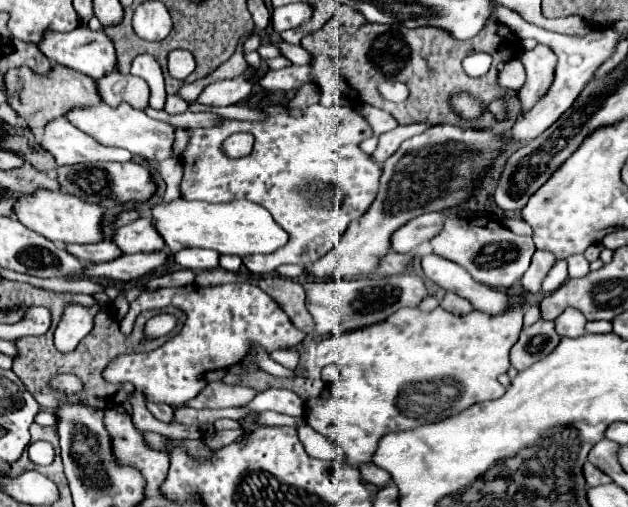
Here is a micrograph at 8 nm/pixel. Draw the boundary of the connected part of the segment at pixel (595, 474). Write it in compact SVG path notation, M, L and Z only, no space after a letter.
M592 463L584 465L584 477L586 477L588 487L596 487L596 485L602 485L602 483L612 483L612 479L606 473L602 473L600 469L596 469Z

